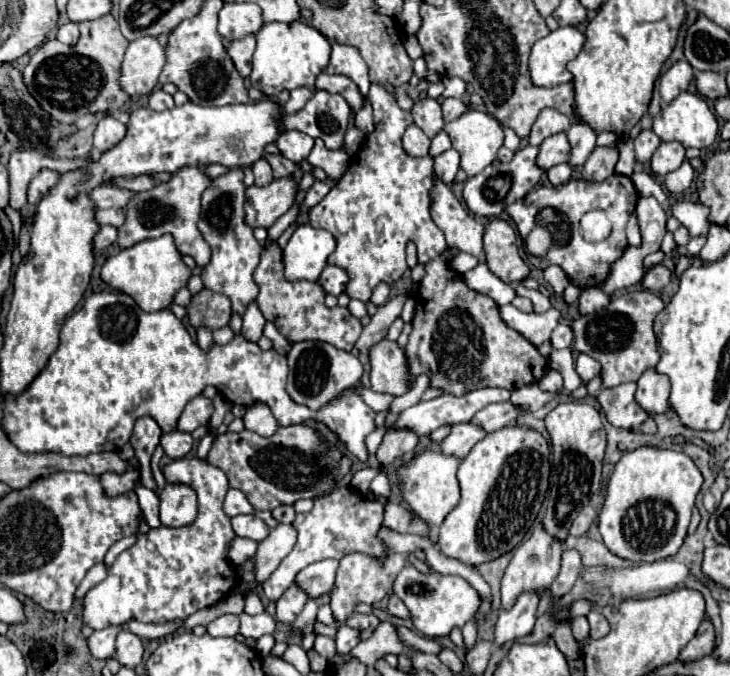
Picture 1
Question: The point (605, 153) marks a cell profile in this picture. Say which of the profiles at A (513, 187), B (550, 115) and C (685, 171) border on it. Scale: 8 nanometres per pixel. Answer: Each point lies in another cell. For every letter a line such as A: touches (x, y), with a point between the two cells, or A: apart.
A: apart
B: apart
C: apart

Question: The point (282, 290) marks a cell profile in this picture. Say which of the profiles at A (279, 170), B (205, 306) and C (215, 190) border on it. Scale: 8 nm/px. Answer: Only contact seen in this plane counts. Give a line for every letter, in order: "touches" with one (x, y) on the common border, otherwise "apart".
A: apart
B: apart
C: touches (254, 272)

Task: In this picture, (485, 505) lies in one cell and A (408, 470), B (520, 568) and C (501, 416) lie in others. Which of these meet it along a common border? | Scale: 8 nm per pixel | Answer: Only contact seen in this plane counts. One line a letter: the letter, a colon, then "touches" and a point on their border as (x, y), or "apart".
A: touches (459, 494)
B: touches (527, 535)
C: touches (501, 427)

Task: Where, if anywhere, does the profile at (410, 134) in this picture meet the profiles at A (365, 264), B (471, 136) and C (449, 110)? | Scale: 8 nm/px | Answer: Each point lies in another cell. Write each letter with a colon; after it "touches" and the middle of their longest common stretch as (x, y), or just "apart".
A: touches (404, 148)
B: apart
C: apart

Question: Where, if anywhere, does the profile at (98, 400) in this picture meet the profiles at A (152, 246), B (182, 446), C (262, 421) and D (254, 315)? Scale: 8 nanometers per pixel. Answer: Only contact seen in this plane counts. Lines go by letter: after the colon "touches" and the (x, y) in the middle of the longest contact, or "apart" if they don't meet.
A: touches (136, 302)
B: touches (169, 431)
C: touches (268, 407)
D: touches (247, 339)

